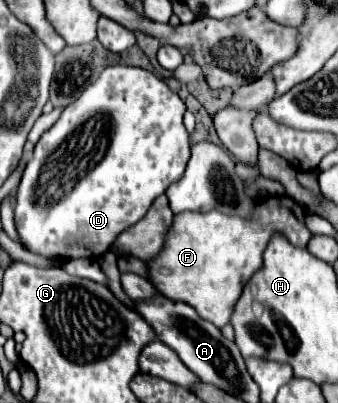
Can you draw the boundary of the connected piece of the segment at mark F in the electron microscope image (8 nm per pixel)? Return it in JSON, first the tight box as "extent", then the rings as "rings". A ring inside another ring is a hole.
{"extent":[146,195,312,327],"rings":[[[286,195],[260,201],[252,219],[224,215],[216,209],[208,213],[174,215],[164,241],[164,249],[146,261],[148,279],[164,297],[182,301],[194,307],[202,319],[214,323],[216,327],[224,327],[230,323],[232,307],[240,297],[244,283],[254,275],[254,271],[262,267],[262,253],[272,233],[280,231],[290,239],[292,245],[306,247],[312,233],[306,229],[304,219],[305,208]],[[278,203],[289,209],[278,207]]]}

